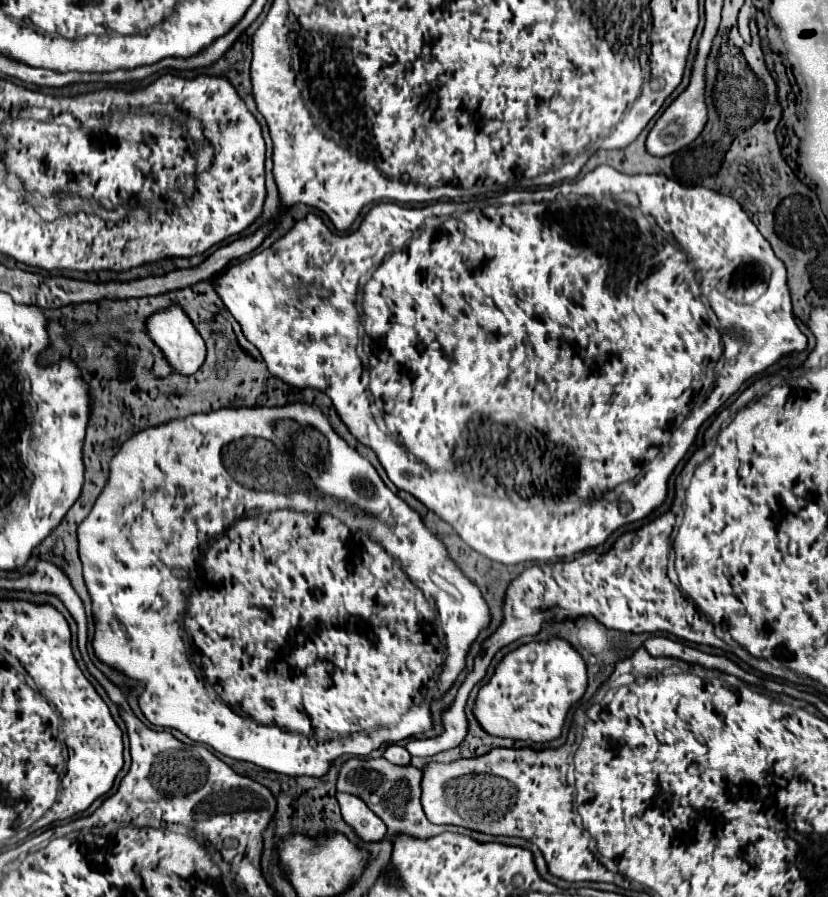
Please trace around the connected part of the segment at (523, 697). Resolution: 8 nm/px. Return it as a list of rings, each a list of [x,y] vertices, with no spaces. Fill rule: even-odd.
[[[562,638],[530,642],[510,652],[498,666],[488,684],[478,692],[474,716],[492,734],[512,740],[550,742],[560,736],[568,708],[586,690],[586,664],[582,656]]]

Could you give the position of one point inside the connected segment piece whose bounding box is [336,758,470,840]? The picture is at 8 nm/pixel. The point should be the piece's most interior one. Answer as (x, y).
(392, 793)

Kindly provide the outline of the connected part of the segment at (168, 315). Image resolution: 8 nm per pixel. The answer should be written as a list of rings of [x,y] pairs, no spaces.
[[[180,306],[150,316],[148,332],[176,372],[188,376],[202,366],[206,358],[204,340]]]

